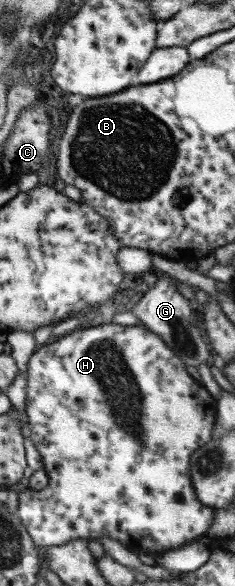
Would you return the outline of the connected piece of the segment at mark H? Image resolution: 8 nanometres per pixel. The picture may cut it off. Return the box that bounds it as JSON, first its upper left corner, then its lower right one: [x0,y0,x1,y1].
[18,323,219,555]

